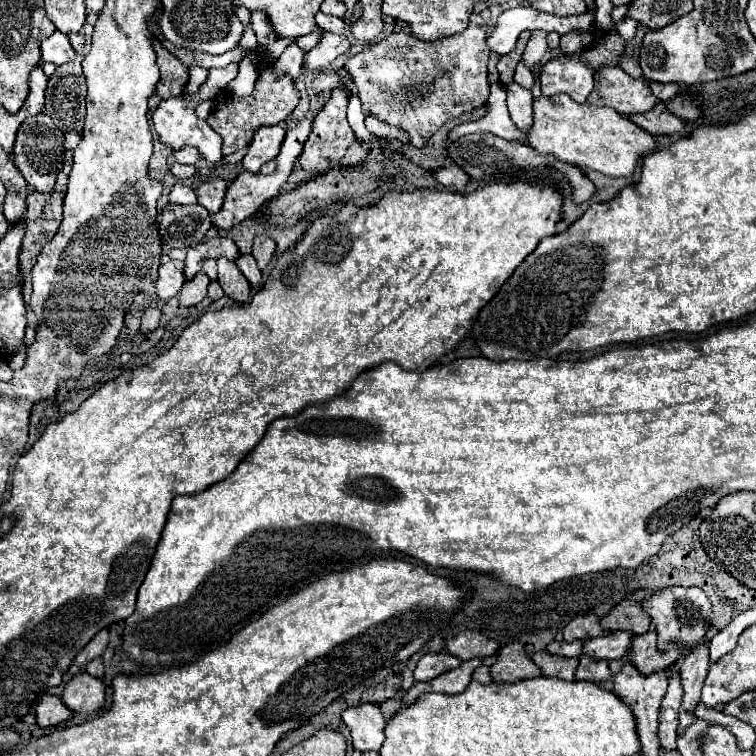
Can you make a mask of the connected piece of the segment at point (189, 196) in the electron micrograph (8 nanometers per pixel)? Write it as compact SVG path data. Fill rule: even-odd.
M175 184L171 194L169 194L169 202L173 202L173 204L195 204L197 196L195 196L193 188L183 186L183 184Z

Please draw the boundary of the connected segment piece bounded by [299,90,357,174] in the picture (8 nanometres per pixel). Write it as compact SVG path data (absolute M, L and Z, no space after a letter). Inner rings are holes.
M333 90L329 102L323 106L323 110L315 116L313 126L311 126L311 134L303 146L303 152L299 156L301 168L311 170L311 172L327 172L329 168L333 168L347 152L347 146L351 142L355 142L355 134L347 124L345 118L345 110L347 110L347 90Z

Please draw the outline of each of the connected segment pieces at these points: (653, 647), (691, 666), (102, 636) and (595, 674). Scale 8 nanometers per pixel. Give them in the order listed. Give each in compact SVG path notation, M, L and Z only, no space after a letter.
M649 630L649 632L633 638L633 648L629 650L627 658L629 658L629 662L633 662L637 666L637 670L641 670L641 674L651 674L655 670L667 670L679 658L683 658L685 652L687 652L685 646L667 644L661 654L657 648L657 632Z
M701 642L695 648L691 648L687 652L687 656L683 658L681 664L681 680L683 680L683 702L681 702L681 710L679 710L679 734L691 726L691 722L695 722L695 706L701 698L701 686L707 678L707 670L709 670L709 642Z
M101 630L101 632L95 634L95 638L75 656L75 664L77 664L77 666L85 666L89 660L101 656L103 650L105 650L105 646L107 646L107 642L109 642L109 632L107 632L107 630Z
M587 654L579 656L579 666L575 672L577 680L591 680L591 682L603 682L607 678L611 678L609 666L607 662L599 662Z

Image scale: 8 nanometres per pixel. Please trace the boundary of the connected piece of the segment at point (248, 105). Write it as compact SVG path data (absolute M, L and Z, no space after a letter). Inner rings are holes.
M273 66L261 70L261 76L255 84L255 92L251 96L237 98L229 92L223 92L221 98L223 100L217 100L213 114L207 118L207 124L211 128L215 128L217 134L223 138L223 154L225 156L237 152L239 148L245 148L251 142L253 132L259 126L273 126L273 124L285 122L291 116L291 112L295 110L297 102L299 102L299 94L295 90L293 80L289 76L277 78Z

